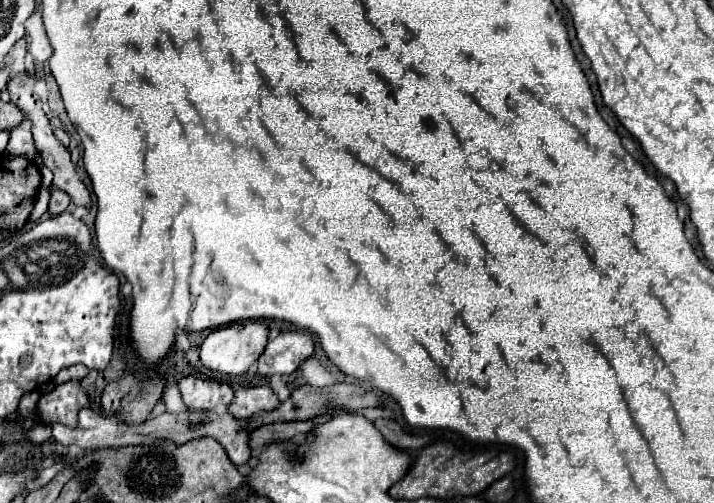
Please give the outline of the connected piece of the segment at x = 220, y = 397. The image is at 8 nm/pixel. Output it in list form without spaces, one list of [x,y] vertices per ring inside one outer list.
[[[186,375],[178,381],[178,389],[188,409],[208,411],[214,409],[216,403],[230,403],[234,391],[226,383],[217,380],[201,379],[196,375]]]

